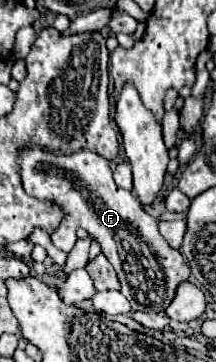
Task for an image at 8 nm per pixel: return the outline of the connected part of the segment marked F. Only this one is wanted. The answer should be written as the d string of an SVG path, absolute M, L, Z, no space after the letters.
M34 147L20 151L20 167L28 195L52 199L68 213L56 233L51 234L52 243L57 248L69 253L77 241L77 229L86 229L116 269L122 293L130 301L132 311L158 313L172 303L178 283L190 279L190 267L184 263L180 251L172 249L162 239L158 221L142 209L132 191L120 189L114 183L110 161L92 151L54 157L48 151Z

